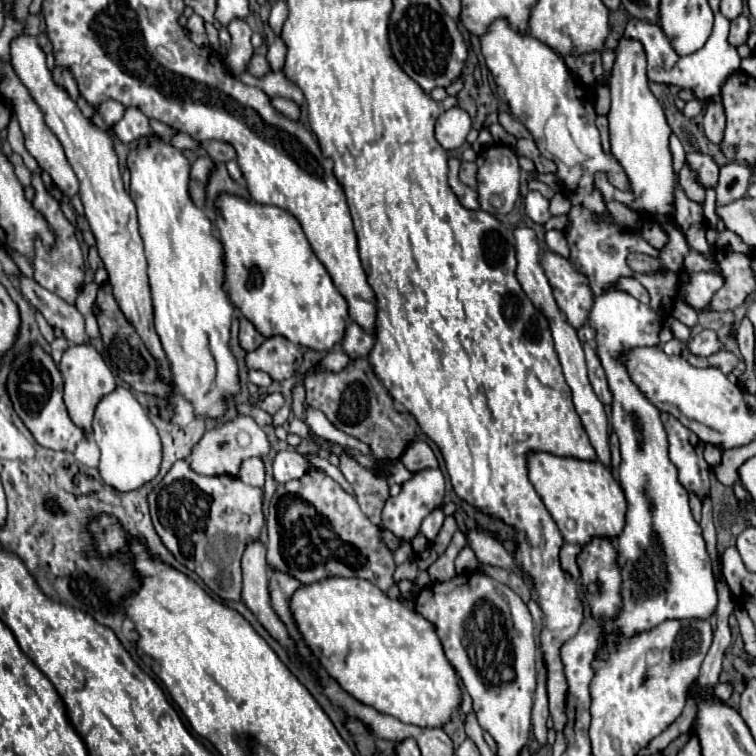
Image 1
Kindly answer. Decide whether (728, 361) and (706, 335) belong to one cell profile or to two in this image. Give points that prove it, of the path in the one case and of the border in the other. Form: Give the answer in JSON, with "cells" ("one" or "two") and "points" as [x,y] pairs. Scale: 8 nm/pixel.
{"cells":"two","points":[[686,355],[692,354],[699,358],[710,357],[710,355],[713,355],[714,353],[717,353],[719,350],[724,349]]}

